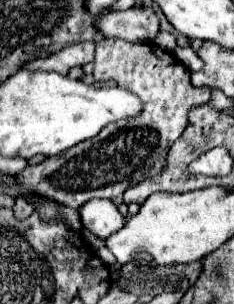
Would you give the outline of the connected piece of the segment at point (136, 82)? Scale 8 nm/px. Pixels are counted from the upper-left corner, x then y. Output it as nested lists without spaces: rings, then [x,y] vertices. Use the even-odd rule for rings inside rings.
[[[118,38],[100,40],[96,44],[96,60],[94,60],[92,76],[94,76],[96,82],[116,80],[116,84],[120,88],[136,94],[142,102],[140,114],[136,114],[132,118],[116,120],[116,122],[108,124],[106,128],[102,128],[100,134],[96,134],[94,138],[84,140],[84,142],[80,142],[80,144],[72,146],[70,150],[60,152],[56,156],[48,156],[44,162],[40,162],[36,166],[26,166],[26,170],[22,170],[18,174],[22,190],[30,190],[30,192],[36,192],[40,196],[52,198],[52,200],[56,200],[64,206],[74,208],[74,210],[78,210],[84,202],[88,202],[92,198],[114,200],[120,194],[124,194],[128,188],[144,182],[148,178],[158,176],[166,166],[170,146],[188,126],[190,110],[206,104],[208,98],[210,98],[208,88],[192,86],[190,70],[186,66],[182,66],[180,60],[176,60],[170,52],[166,52],[166,50],[154,46],[154,44],[130,44],[130,42],[124,42],[124,40],[118,40]]]

